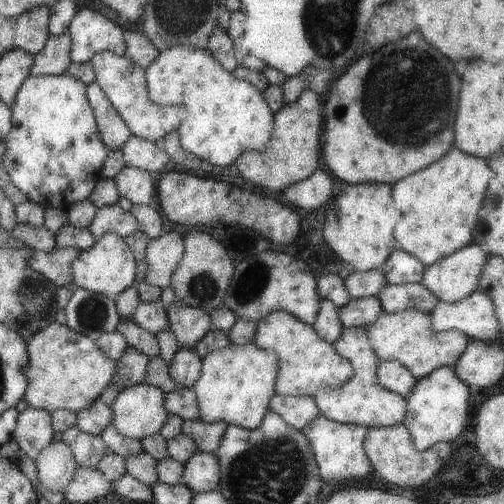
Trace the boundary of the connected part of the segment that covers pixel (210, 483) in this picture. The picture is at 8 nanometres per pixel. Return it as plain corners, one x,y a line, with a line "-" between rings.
196,451
183,465
183,484
192,492
214,491
220,486
221,469
214,453

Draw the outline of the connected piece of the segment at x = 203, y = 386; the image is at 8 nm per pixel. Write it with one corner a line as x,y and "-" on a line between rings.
232,342
224,348
209,352
201,360
201,374
192,385
200,416
205,423
224,421
252,430
264,422
269,402
276,394
280,357
253,342
237,345

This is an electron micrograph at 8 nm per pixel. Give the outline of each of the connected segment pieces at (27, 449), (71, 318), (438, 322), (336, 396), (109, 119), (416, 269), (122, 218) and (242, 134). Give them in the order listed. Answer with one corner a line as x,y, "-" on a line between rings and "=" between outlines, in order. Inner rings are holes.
28,406
19,412
12,436
22,452
35,461
40,451
52,442
54,432
50,413
=
74,288
63,309
66,312
66,325
95,341
101,332
116,331
122,322
114,298
86,289
=
480,288
455,303
439,300
429,314
436,332
457,330
470,340
494,343
502,331
492,299
=
360,327
345,328
344,334
336,340
334,346
346,360
353,364
355,374
350,382
344,383
341,387
318,390
313,399
320,414
342,424
357,424
368,429
402,424
408,412
408,400
379,383
377,372
381,360
374,352
365,329
=
96,84
90,85
90,104
94,104
93,112
98,112
97,128
102,128
102,140
110,144
110,151
120,149
121,146
132,136
129,125
121,116
121,113
113,107
109,97
106,96
103,88
=
394,252
381,266
387,282
393,285
420,283
425,268
419,258
414,258
406,252
=
117,203
99,206
96,218
88,226
88,230
96,239
106,233
116,233
124,238
138,229
139,224
134,215
122,209
=
188,45
167,48
145,72
151,100
184,108
177,131
186,152
233,169
244,152
269,146
275,118
261,90
226,69
208,49

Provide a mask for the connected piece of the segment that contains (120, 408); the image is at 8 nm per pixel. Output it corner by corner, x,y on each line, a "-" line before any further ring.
140,383
125,388
118,394
110,408
113,410
111,423
122,436
142,440
160,432
162,426
168,422
169,415
165,408
165,393
154,385

